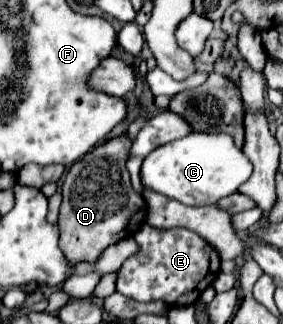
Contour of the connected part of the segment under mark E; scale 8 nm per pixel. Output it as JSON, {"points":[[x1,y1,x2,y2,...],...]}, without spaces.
{"points":[[142,225,134,235,140,251,124,261,118,271,116,291,136,301,166,301,168,305,192,305,200,293,214,283,220,273,218,253,196,233,188,229,156,229]]}

